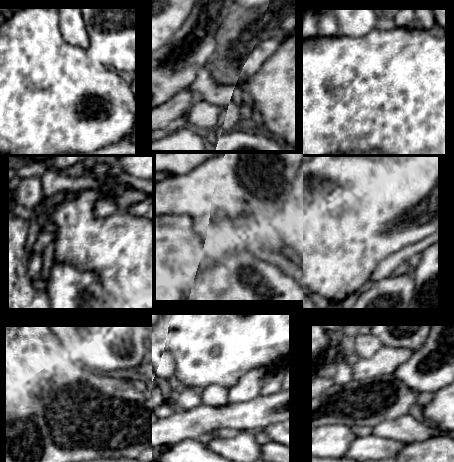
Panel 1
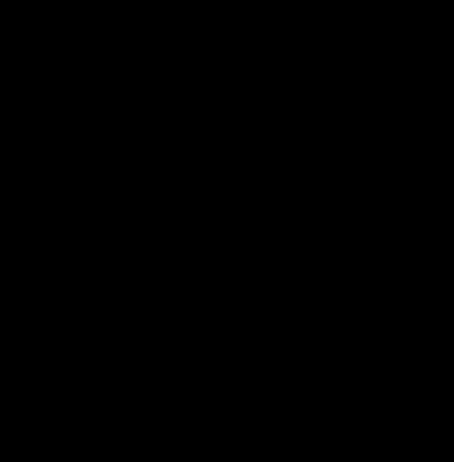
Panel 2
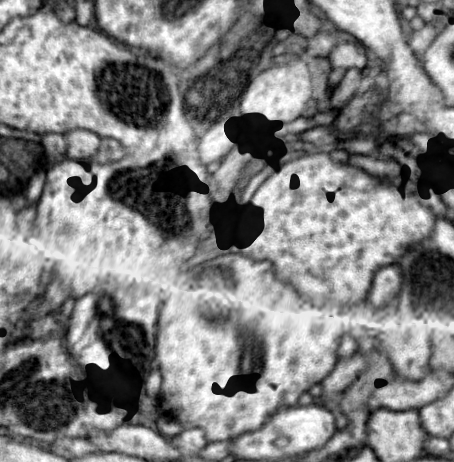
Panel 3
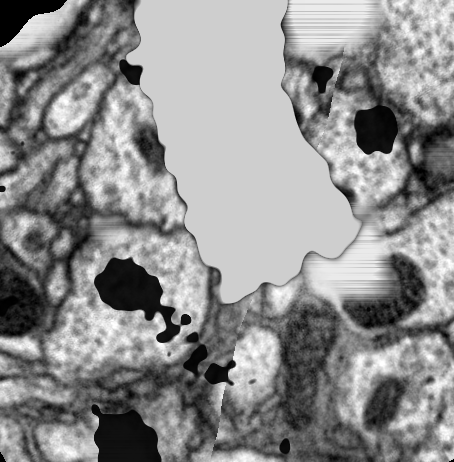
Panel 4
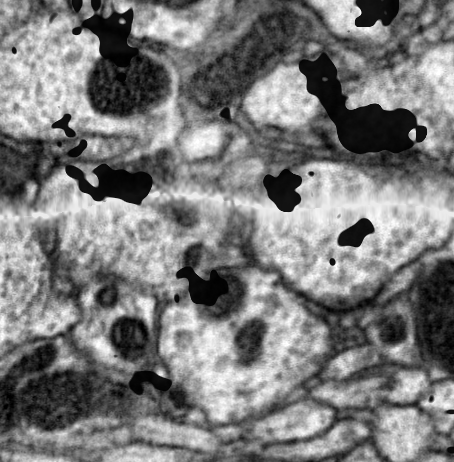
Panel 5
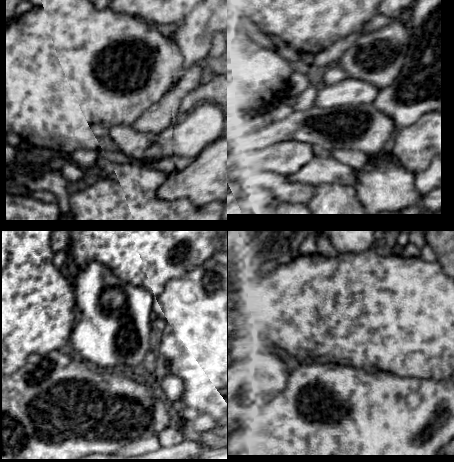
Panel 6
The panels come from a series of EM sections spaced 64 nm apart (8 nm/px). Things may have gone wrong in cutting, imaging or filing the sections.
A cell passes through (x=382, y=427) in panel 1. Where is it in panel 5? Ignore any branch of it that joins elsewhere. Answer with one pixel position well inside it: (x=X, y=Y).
(x=362, y=415)

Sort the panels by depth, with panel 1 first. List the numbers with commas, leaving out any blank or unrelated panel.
1, 6, 5, 4, 3

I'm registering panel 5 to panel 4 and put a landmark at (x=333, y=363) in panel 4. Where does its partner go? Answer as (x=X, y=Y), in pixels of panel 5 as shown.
(x=211, y=54)

